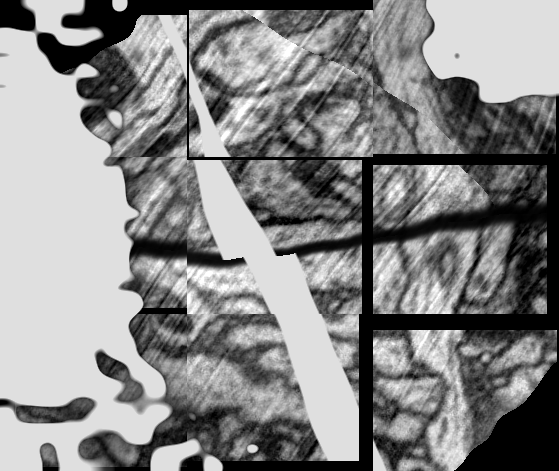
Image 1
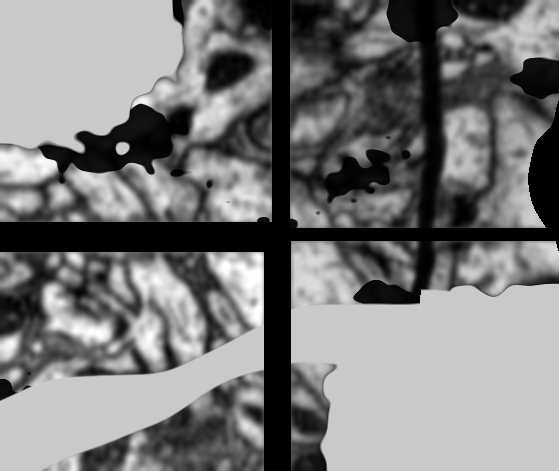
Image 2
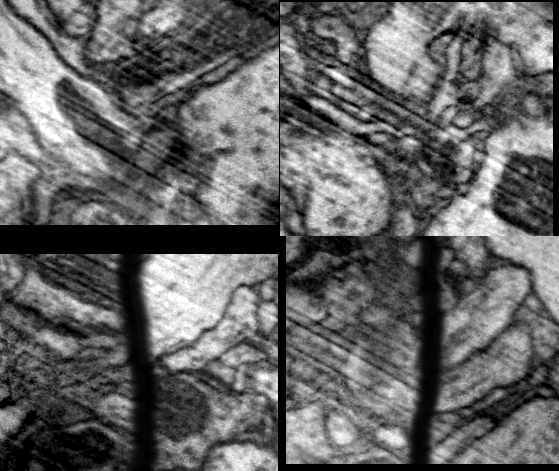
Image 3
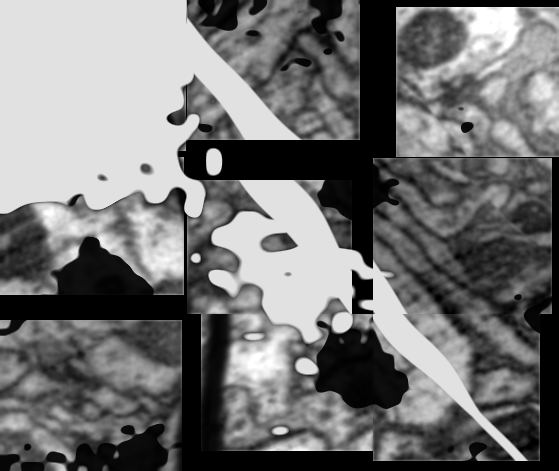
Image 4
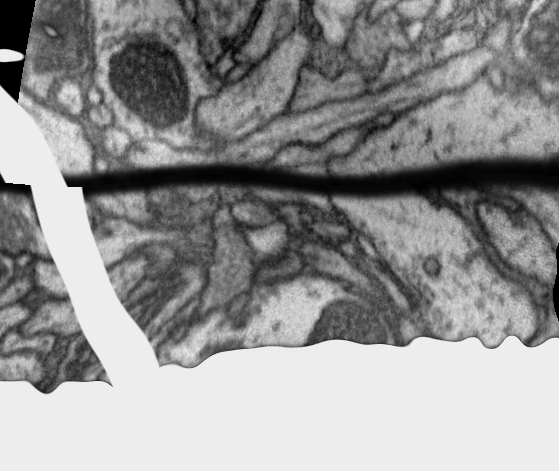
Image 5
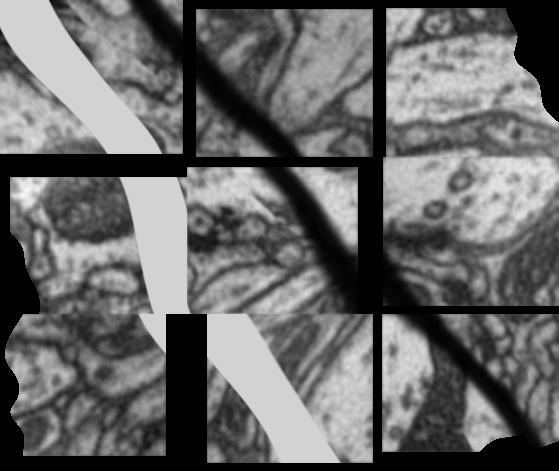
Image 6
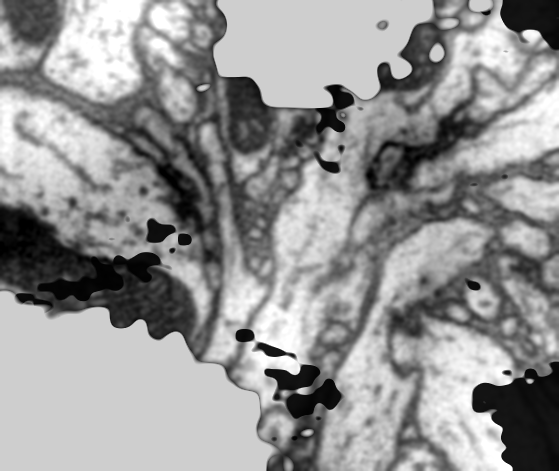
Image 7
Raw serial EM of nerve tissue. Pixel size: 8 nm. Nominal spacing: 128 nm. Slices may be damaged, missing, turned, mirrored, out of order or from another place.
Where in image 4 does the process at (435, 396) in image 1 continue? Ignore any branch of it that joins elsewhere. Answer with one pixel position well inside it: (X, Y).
(423, 142)

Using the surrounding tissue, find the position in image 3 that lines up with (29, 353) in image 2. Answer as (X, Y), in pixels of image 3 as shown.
(409, 252)

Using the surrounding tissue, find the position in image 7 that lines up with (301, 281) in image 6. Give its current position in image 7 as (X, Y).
(227, 180)

